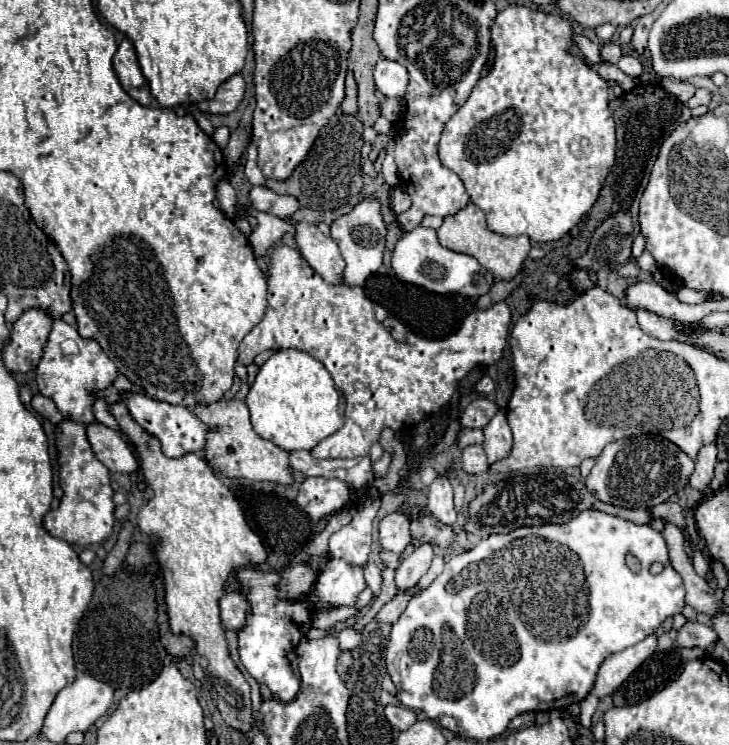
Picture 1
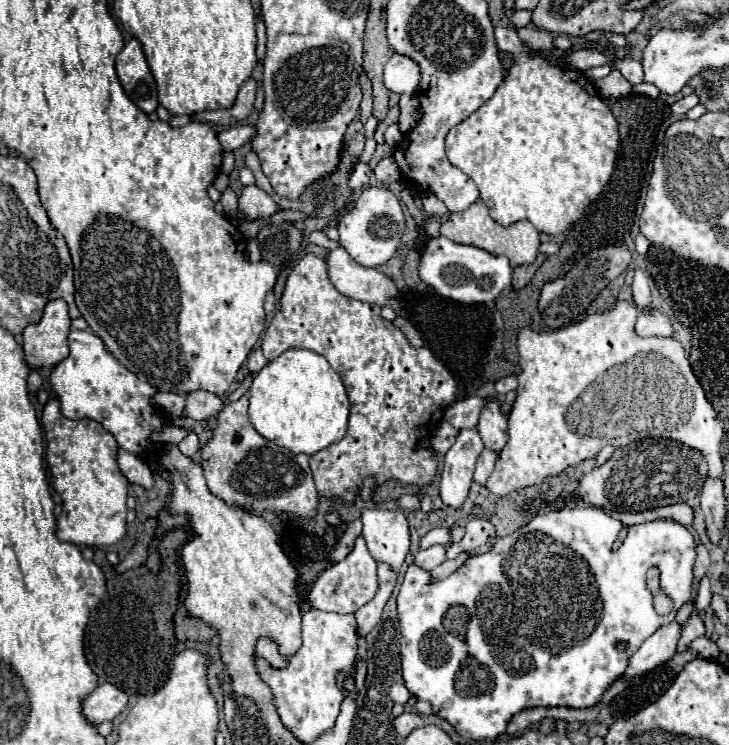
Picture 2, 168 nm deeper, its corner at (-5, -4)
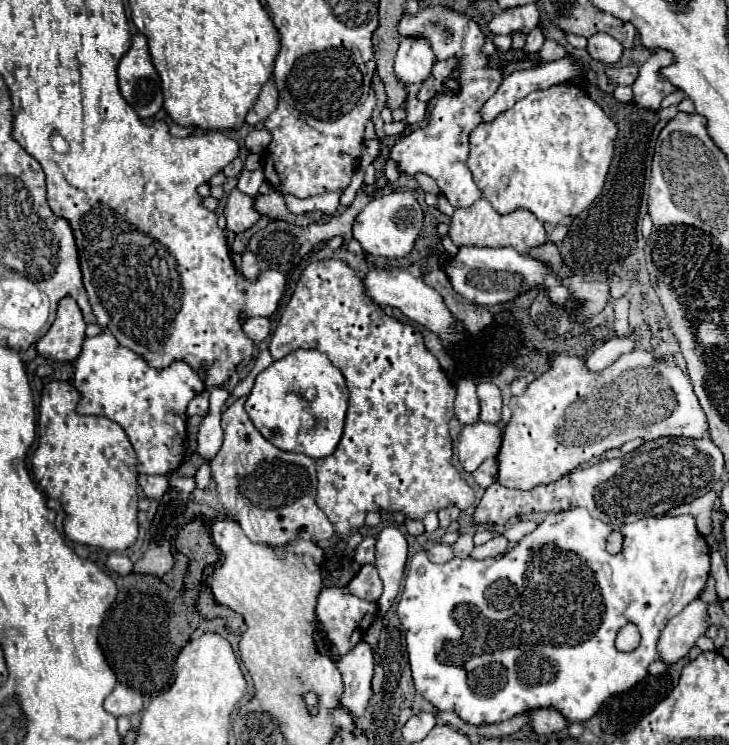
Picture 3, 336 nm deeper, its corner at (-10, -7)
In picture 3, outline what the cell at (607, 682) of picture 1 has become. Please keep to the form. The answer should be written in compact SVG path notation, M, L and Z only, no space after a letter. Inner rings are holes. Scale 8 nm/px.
M694 599L684 611L668 621L662 629L658 639L658 655L660 661L666 665L676 663L678 659L686 657L688 651L694 647L696 639L706 633L708 629L708 611L706 603Z

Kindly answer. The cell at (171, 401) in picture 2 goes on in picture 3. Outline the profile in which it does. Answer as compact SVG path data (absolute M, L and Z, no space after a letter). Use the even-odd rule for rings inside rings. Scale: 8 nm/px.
M202 391L198 397L194 397L186 409L188 417L192 415L206 415L208 413L208 391Z

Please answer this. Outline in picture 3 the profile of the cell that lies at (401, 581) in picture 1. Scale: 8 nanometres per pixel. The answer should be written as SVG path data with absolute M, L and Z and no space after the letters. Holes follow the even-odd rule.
M442 543L432 545L426 553L428 553L428 559L430 559L432 563L448 563L450 559L454 559L452 547L450 547L450 545L442 545Z

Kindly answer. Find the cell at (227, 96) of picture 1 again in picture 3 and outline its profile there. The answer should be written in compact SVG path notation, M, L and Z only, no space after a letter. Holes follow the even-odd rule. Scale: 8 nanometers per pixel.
M270 79L270 81L266 81L266 83L262 85L262 91L260 91L260 95L258 95L258 99L256 99L252 111L256 113L256 117L258 117L260 121L264 121L264 119L276 109L276 103L278 103L278 91L276 91L276 87L274 87L274 81Z

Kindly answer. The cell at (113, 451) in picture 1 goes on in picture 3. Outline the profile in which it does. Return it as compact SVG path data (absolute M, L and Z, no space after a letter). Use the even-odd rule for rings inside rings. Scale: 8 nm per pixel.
M138 475L138 485L148 499L160 499L168 491L168 479L164 475Z

